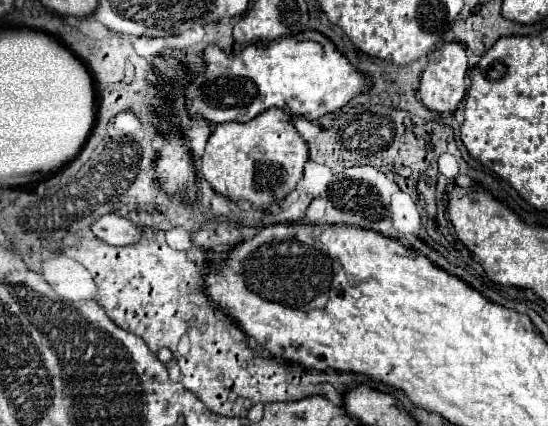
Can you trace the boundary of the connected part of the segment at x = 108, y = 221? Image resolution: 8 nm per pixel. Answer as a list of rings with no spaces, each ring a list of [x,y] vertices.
[[[110,214],[110,216],[100,216],[100,220],[92,222],[92,232],[96,238],[108,242],[108,244],[130,244],[138,238],[140,230],[126,218]]]

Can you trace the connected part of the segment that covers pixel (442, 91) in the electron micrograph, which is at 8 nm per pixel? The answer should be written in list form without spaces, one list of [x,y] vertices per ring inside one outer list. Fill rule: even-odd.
[[[458,42],[442,44],[434,52],[430,52],[428,54],[428,68],[422,72],[420,88],[418,88],[418,94],[424,102],[424,106],[432,112],[438,112],[438,114],[454,112],[466,92],[466,70],[468,70],[468,56],[466,56],[464,46],[460,46]]]

